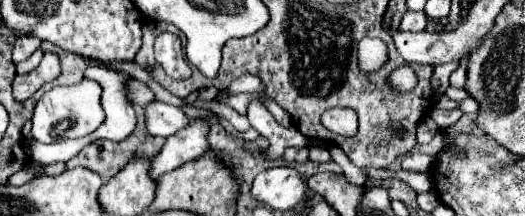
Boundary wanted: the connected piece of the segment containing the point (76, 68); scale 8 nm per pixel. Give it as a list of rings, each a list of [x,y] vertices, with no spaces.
[[[42,41],[41,48],[44,51],[52,51],[60,57],[60,65],[62,65],[62,75],[50,83],[50,87],[54,85],[70,85],[70,83],[76,83],[84,77],[84,69],[86,69],[86,63],[82,57],[74,55],[74,53],[68,53],[64,49],[50,43],[49,41]]]

